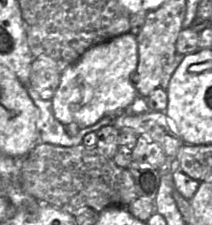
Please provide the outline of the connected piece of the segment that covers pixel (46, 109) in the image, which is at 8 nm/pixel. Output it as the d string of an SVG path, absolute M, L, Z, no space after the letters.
M28 82L27 91L39 110L37 121L38 143L49 143L53 145L70 147L82 143L83 137L89 132L96 132L103 126L112 123L111 117L103 117L95 124L82 128L76 136L67 134L65 125L58 121L53 113L51 100L44 100Z

